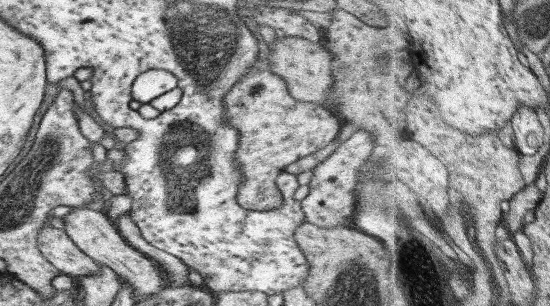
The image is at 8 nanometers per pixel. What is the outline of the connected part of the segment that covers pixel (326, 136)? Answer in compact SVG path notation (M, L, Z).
M250 69L234 83L234 87L224 95L222 102L226 108L226 122L230 122L230 126L238 130L235 161L242 170L242 185L238 187L237 202L252 211L270 211L282 207L282 194L275 184L278 174L285 171L286 166L330 145L337 138L343 122L325 106L294 99L288 91L287 83L270 70Z

